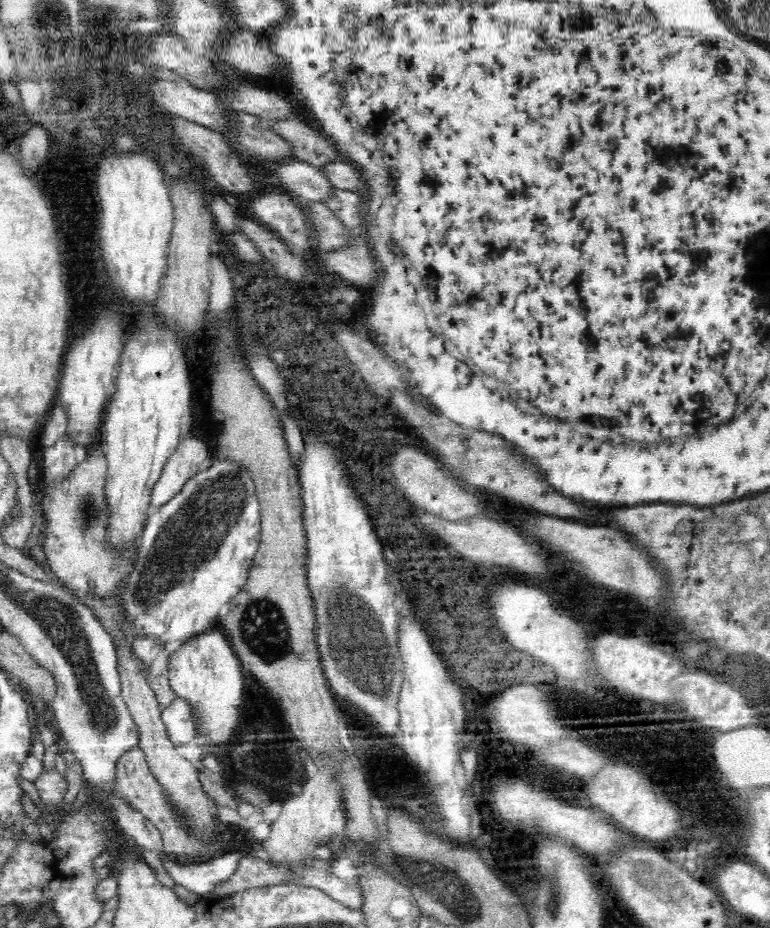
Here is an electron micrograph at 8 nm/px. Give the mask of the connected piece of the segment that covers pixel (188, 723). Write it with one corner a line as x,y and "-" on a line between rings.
176,697
168,707
161,709
167,735
174,746
188,744
196,739
196,719
184,699

